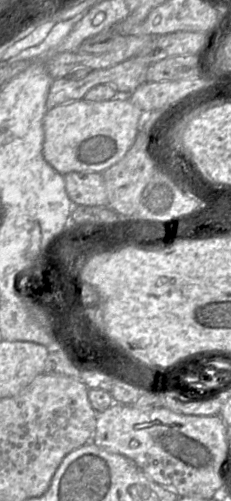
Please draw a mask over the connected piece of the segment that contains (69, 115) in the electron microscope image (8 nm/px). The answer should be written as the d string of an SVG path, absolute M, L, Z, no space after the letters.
M128 96L108 101L63 103L49 109L43 118L43 157L58 173L102 173L119 162L134 144L141 129L143 111Z

